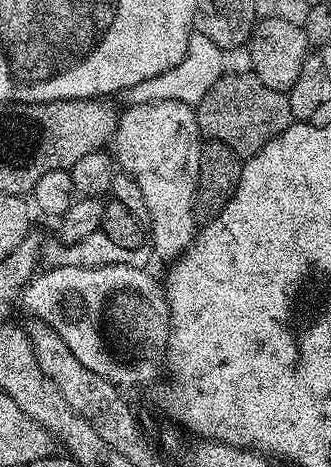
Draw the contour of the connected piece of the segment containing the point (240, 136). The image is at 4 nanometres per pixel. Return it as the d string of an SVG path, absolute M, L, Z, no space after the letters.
M250 71L224 72L213 83L213 87L206 91L205 97L194 106L194 110L200 134L212 141L225 143L225 147L229 147L240 159L249 158L257 151L261 151L265 147L265 143L269 143L274 137L280 137L293 124L287 93L273 91L273 87L265 87L265 83L261 83L261 79L257 79Z

